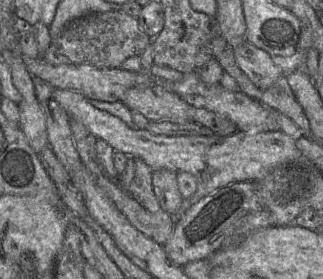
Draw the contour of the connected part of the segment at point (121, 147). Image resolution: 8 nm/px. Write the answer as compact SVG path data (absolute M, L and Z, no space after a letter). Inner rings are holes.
M34 77L34 87L41 106L43 101L54 99L67 112L70 122L76 120L83 123L97 139L106 141L115 152L141 159L153 171L169 170L177 174L188 172L194 175L198 182L197 191L183 200L181 208L174 216L175 221L201 199L224 187L244 181L260 181L283 164L307 160L297 148L296 140L279 130L255 134L238 131L231 136L155 135L146 130L130 129L119 118L95 108L80 93L56 88L38 77Z

